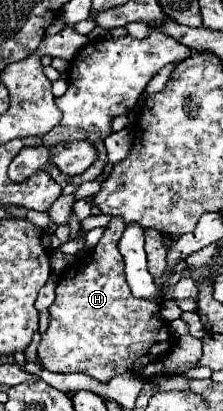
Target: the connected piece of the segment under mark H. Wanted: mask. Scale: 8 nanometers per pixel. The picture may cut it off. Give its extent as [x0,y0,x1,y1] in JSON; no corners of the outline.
[37,219,173,383]

